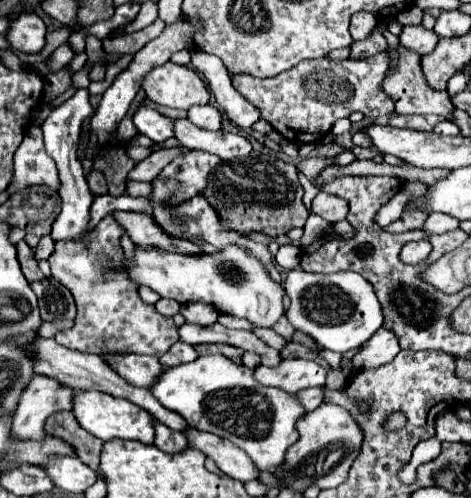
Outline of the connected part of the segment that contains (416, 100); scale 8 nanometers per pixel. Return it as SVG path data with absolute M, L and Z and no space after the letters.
M399 47L397 73L383 81L383 91L395 101L401 115L409 113L435 113L449 117L453 105L445 91L435 91L427 85L421 69L421 57Z

